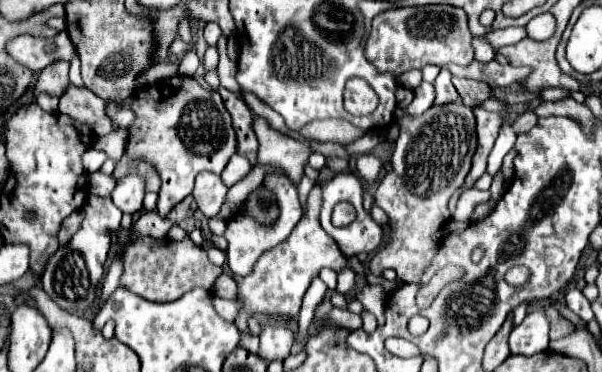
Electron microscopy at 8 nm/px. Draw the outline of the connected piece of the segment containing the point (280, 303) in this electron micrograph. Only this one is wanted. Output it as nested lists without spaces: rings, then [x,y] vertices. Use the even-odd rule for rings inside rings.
[[[317,183],[311,189],[311,193],[309,193],[307,213],[295,225],[291,235],[281,245],[265,251],[257,259],[253,271],[247,277],[233,275],[233,279],[237,283],[237,299],[243,305],[239,315],[237,315],[237,319],[235,319],[235,325],[239,327],[239,331],[247,331],[249,333],[249,329],[247,329],[249,317],[261,312],[296,318],[301,309],[303,295],[305,295],[313,275],[317,275],[319,269],[323,269],[323,267],[331,267],[337,273],[341,273],[345,269],[345,263],[347,263],[345,255],[341,253],[337,243],[325,233],[325,229],[319,225],[321,201],[323,201],[323,187]]]

